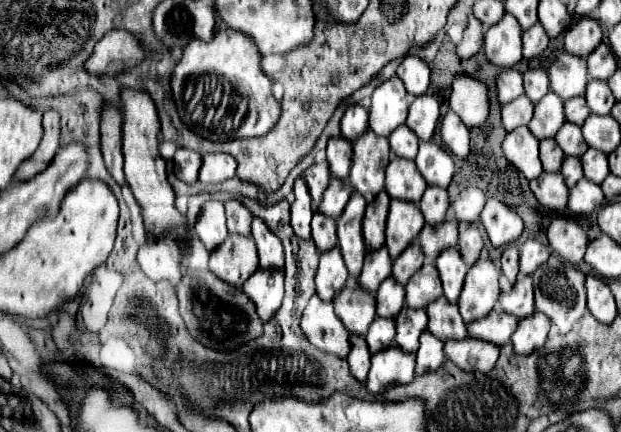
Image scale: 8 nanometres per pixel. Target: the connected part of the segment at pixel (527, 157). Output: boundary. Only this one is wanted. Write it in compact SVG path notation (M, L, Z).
M517 127L507 133L503 141L503 153L509 163L513 163L527 179L535 179L543 173L539 161L539 139L527 131L527 127Z

